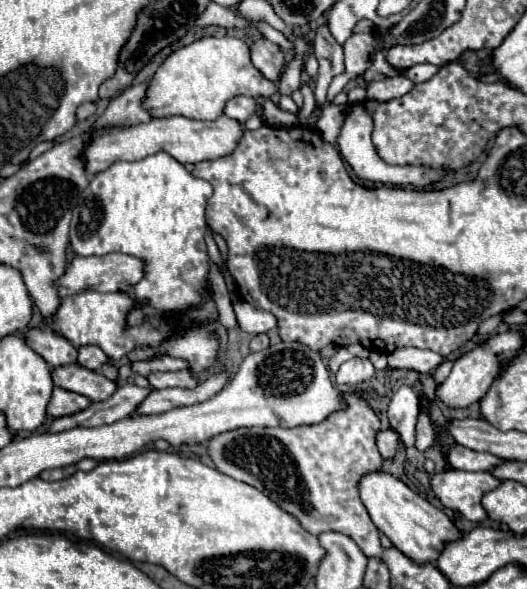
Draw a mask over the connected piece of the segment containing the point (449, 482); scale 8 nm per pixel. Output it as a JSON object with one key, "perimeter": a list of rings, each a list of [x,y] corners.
{"perimeter":[[[443,471],[433,475],[431,487],[439,501],[467,517],[469,521],[487,519],[487,511],[481,505],[485,493],[497,489],[503,481],[493,477],[489,471],[467,473],[467,471]]]}

